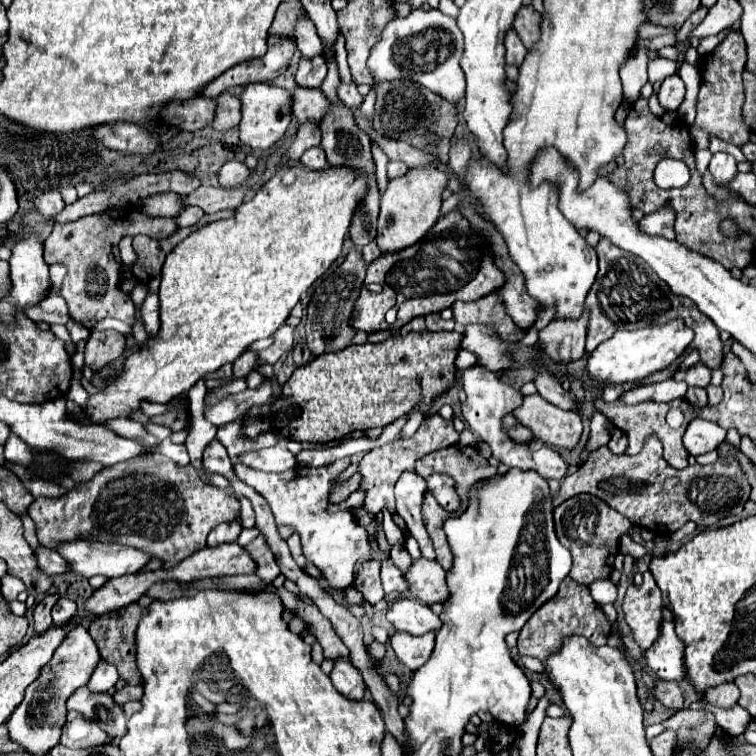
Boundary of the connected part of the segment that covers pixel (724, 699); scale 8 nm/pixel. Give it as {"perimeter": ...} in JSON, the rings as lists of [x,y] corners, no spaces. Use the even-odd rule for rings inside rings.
{"perimeter":[[[722,683],[722,685],[710,687],[710,689],[706,691],[706,697],[708,697],[714,705],[720,705],[720,707],[730,707],[730,705],[738,703],[740,691],[738,691],[736,683]]]}

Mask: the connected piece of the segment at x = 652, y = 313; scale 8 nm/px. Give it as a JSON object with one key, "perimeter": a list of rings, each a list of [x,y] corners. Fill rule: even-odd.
{"perimeter":[[[600,239],[596,253],[600,259],[600,271],[586,297],[586,305],[590,307],[586,351],[594,351],[602,341],[610,339],[620,329],[640,329],[646,325],[658,325],[680,317],[696,333],[690,349],[700,351],[702,357],[700,361],[706,367],[720,369],[724,351],[722,351],[722,341],[718,337],[718,327],[714,327],[714,323],[710,323],[706,315],[698,313],[698,309],[694,307],[694,303],[690,303],[690,299],[674,295],[670,287],[666,287],[666,283],[662,283],[662,279],[658,279],[658,275],[654,275],[654,271],[642,259],[614,247],[608,239]]]}

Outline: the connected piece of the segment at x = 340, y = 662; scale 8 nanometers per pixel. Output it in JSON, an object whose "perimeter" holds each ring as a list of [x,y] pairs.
{"perimeter":[[[336,659],[334,661],[334,669],[330,673],[330,679],[334,683],[334,687],[348,699],[352,701],[360,701],[364,697],[366,685],[362,681],[360,671],[350,663],[350,659]]]}

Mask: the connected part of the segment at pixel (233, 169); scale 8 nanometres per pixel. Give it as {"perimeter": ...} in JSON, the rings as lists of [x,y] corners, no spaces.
{"perimeter":[[[228,161],[228,163],[220,169],[220,173],[218,173],[220,185],[226,187],[226,189],[244,185],[246,179],[248,179],[248,175],[250,175],[250,169],[248,169],[244,163],[240,163],[240,161]]]}

